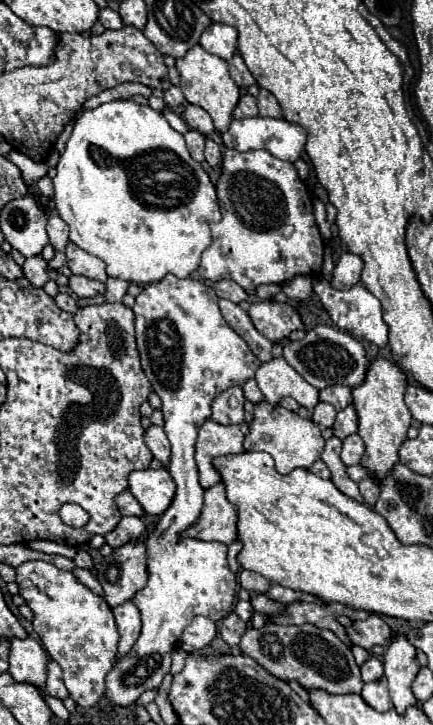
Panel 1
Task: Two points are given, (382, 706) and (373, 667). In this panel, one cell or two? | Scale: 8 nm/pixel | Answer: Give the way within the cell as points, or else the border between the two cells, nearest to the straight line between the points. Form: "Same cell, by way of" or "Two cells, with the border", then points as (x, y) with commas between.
Two cells, with the border (364, 683), (374, 682), (375, 680), (379, 680), (379, 678), (384, 677)

